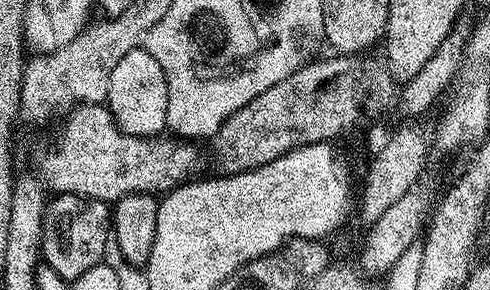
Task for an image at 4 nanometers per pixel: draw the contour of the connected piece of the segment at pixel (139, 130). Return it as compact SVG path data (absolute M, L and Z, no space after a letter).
M144 49L128 53L112 69L112 77L108 81L106 103L119 129L124 133L133 135L148 135L158 137L167 130L166 118L168 117L168 81L164 77L164 69L156 62L156 57Z

